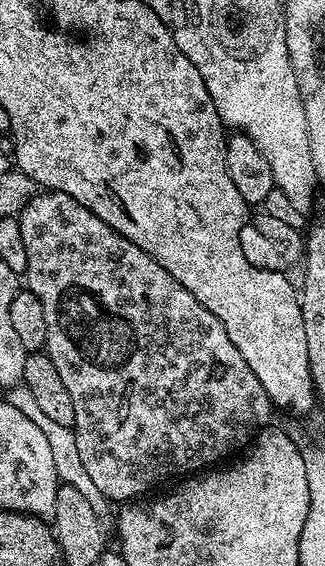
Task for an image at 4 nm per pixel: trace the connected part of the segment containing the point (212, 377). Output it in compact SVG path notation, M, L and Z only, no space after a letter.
M50 190L36 191L33 199L24 206L19 213L21 238L25 241L25 258L27 271L25 273L26 291L37 294L41 298L41 307L45 309L45 326L47 327L47 357L57 366L57 374L61 374L61 382L65 382L65 390L69 390L69 398L73 398L73 414L75 415L74 432L76 434L78 453L81 454L82 465L86 473L93 480L94 485L101 490L101 494L110 502L134 502L146 497L150 488L158 486L162 480L170 476L179 475L179 478L188 474L198 473L200 470L210 469L220 462L226 461L239 447L250 445L262 428L272 423L271 412L273 405L269 394L265 394L265 386L257 382L257 374L249 370L249 362L241 358L241 350L233 346L229 334L225 334L225 326L165 270L152 256L145 254L141 246L129 242L113 226L109 226L93 210L81 206L77 198L69 198L64 192Z

